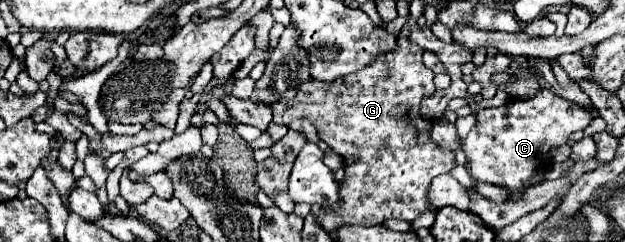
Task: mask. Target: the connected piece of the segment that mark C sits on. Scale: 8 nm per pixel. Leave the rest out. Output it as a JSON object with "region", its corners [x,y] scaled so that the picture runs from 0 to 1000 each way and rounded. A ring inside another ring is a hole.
{"region":[[[862,364],[853,405],[814,413],[798,446],[770,455],[763,512],[741,579],[741,628],[747,636],[747,702],[757,744],[798,760],[830,793],[859,694],[878,669],[878,620],[904,595],[917,545],[942,521],[949,479],[920,438],[878,364]]]}

